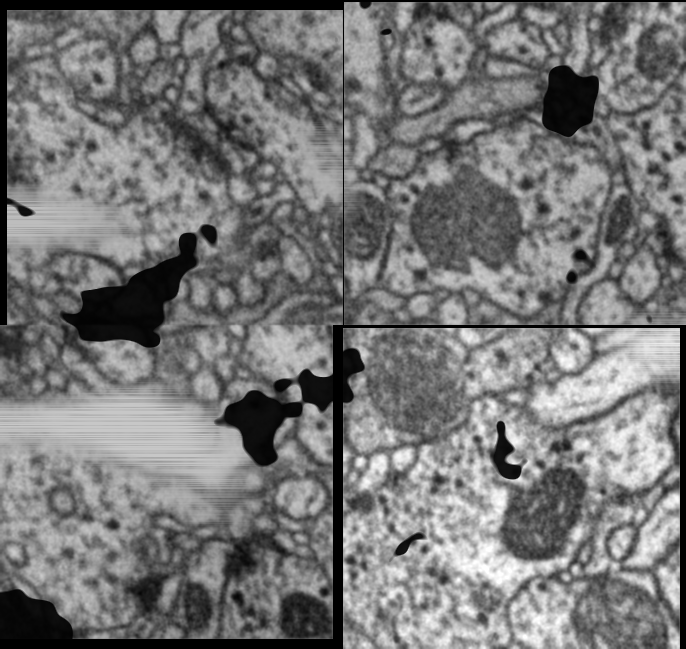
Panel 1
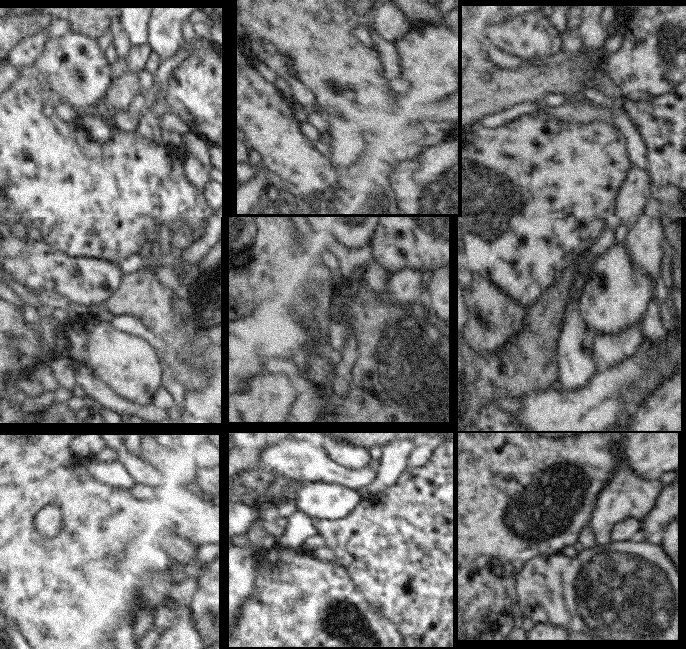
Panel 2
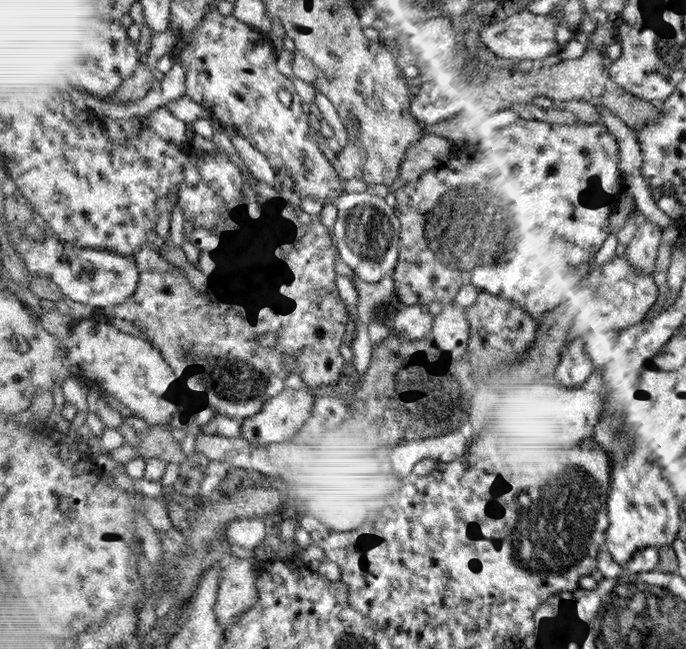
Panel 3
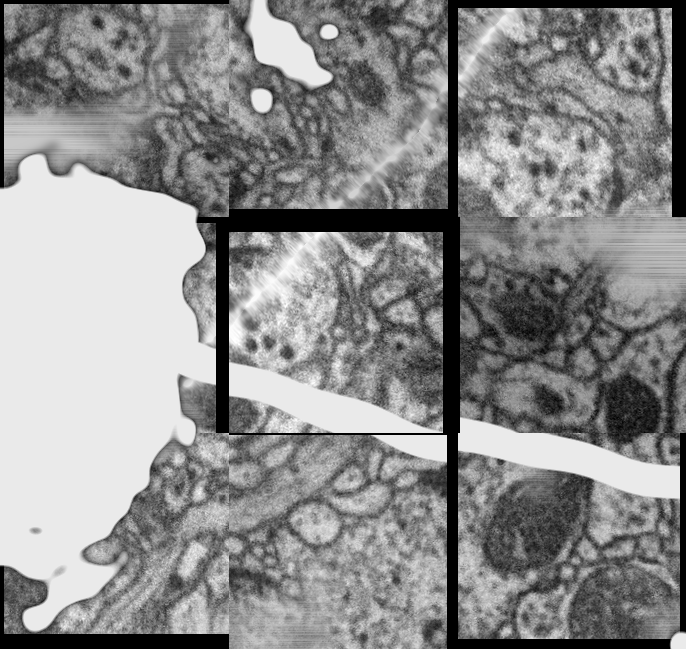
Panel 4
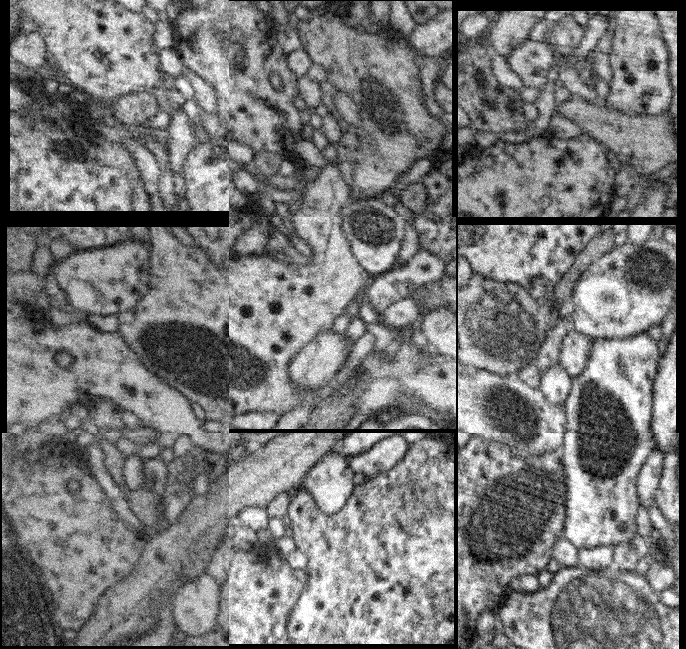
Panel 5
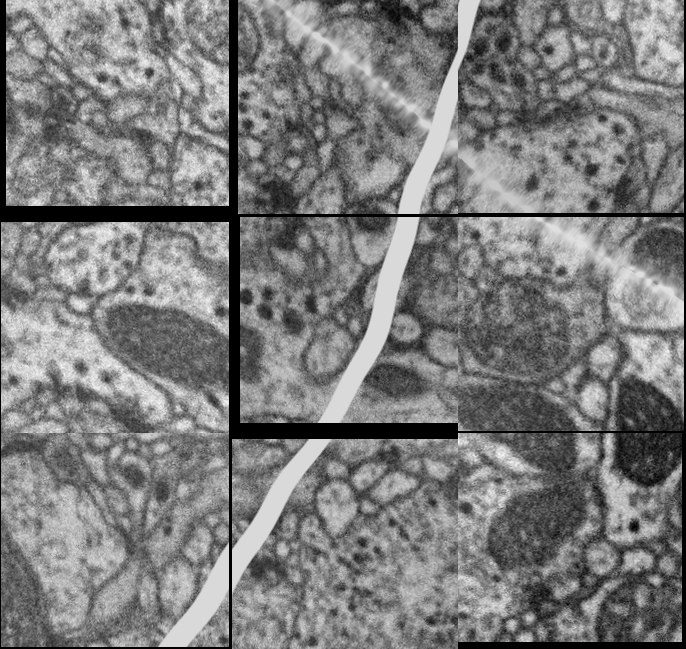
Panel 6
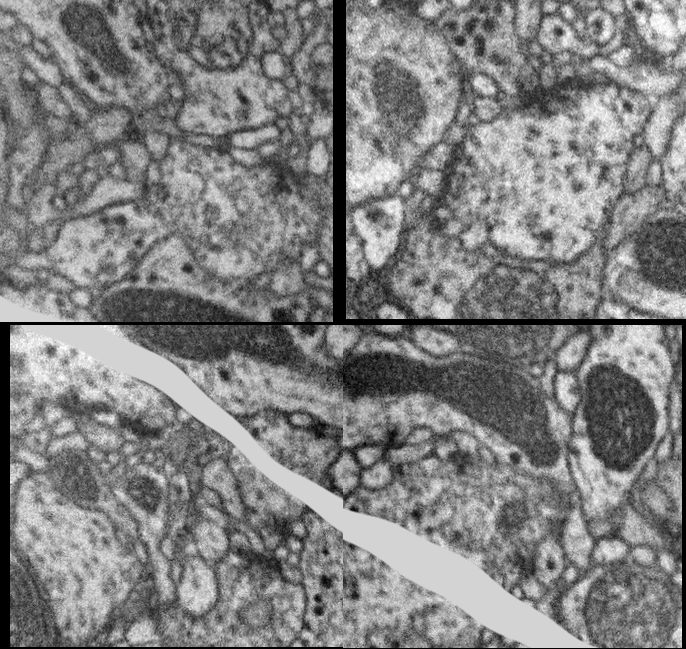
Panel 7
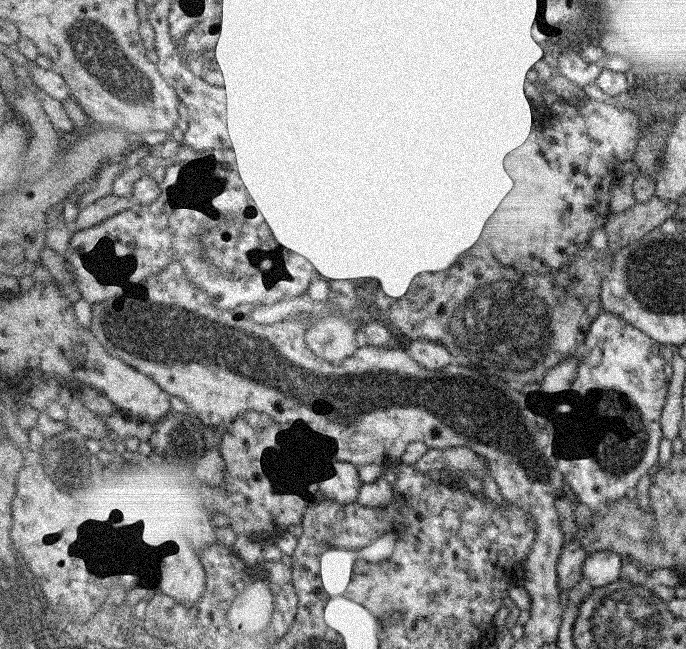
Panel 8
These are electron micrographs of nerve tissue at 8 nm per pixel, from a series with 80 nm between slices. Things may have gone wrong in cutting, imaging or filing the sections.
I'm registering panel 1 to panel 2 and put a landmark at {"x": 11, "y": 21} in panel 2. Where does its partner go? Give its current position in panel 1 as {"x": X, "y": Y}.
{"x": 30, "y": 22}

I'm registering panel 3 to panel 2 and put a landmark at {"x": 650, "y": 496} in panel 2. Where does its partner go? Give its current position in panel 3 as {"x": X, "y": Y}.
{"x": 666, "y": 510}

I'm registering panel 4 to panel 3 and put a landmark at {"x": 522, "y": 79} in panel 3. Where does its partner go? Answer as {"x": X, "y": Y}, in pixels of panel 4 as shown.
{"x": 507, "y": 63}

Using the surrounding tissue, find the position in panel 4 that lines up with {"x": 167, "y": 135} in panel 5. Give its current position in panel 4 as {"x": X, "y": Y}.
{"x": 159, "y": 136}

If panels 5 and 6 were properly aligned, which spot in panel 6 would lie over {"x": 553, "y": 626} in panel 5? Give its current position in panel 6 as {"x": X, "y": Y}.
{"x": 597, "y": 631}

